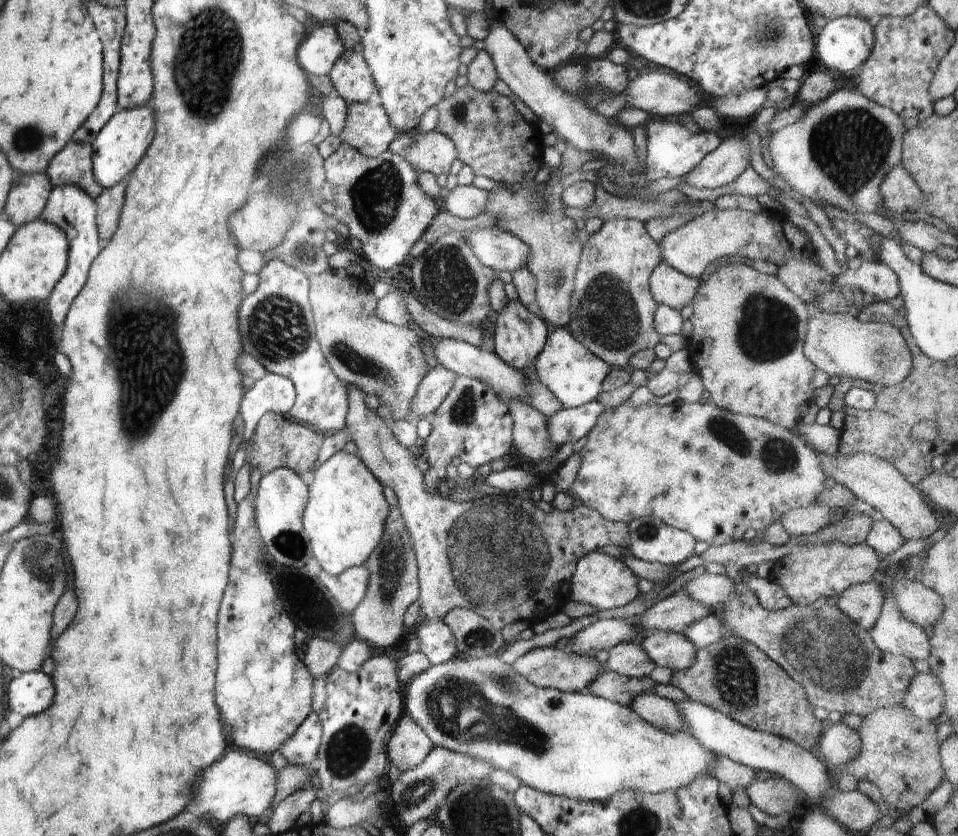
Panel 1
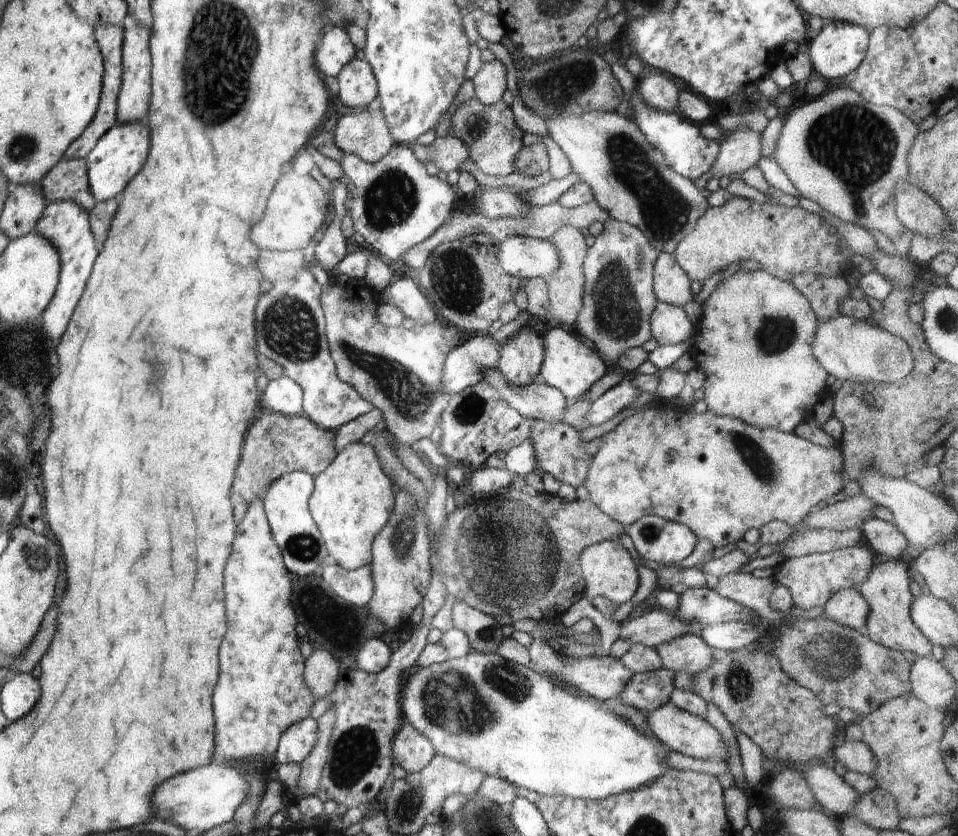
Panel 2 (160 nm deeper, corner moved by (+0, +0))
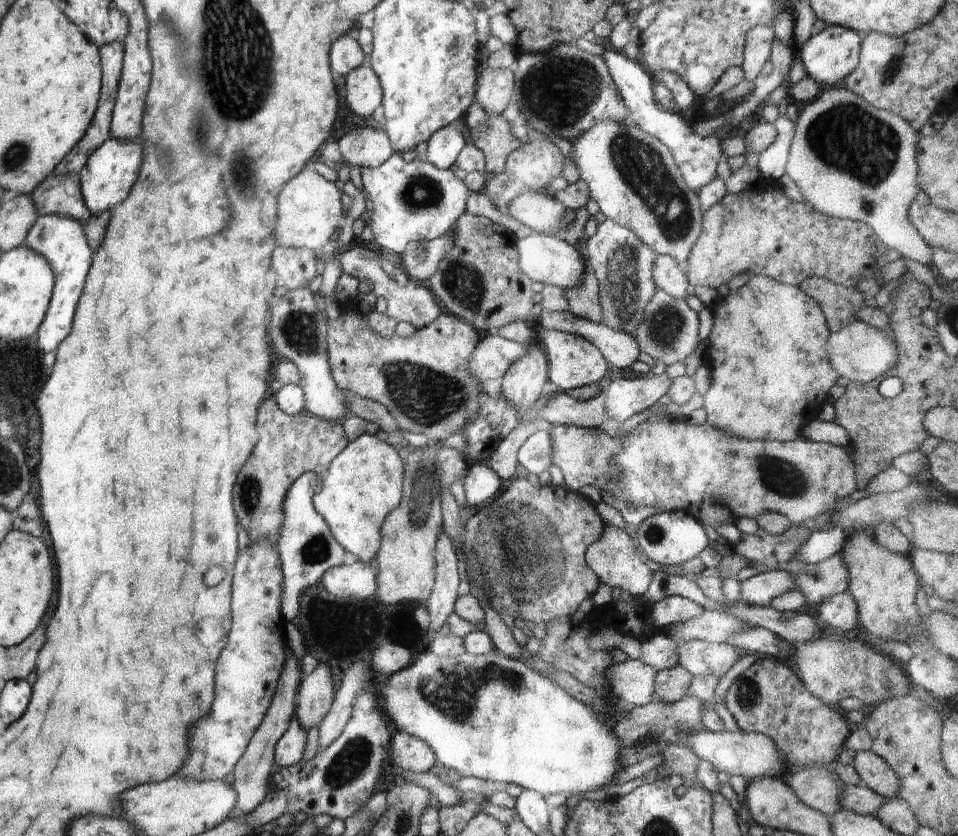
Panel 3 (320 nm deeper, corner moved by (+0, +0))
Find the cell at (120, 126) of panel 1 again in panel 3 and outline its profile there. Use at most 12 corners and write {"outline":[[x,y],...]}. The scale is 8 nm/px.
{"outline":[[112,135],[79,173],[86,208],[126,200],[142,162],[140,141]]}

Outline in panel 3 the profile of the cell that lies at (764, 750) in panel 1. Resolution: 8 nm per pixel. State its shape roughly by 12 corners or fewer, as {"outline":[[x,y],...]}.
{"outline":[[864,784],[846,785],[841,806],[876,815],[885,798]]}

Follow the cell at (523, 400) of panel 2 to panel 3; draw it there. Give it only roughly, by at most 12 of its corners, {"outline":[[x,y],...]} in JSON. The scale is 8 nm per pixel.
{"outline":[[557,393],[540,410],[544,425],[595,429],[606,418],[606,396],[586,402]]}

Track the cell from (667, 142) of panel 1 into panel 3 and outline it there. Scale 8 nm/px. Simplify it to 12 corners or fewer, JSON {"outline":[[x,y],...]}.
{"outline":[[603,42],[628,122],[662,142],[699,192],[717,177],[722,138],[700,138],[655,103],[639,60]]}

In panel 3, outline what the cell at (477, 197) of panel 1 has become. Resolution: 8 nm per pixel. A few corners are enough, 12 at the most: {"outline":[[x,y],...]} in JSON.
{"outline":[[551,191],[524,192],[508,216],[541,233],[564,239],[566,206]]}

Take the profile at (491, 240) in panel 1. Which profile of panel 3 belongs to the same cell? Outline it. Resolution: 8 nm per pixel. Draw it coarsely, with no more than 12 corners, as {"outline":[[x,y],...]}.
{"outline":[[514,238],[518,268],[536,285],[580,286],[584,253],[562,239]]}

